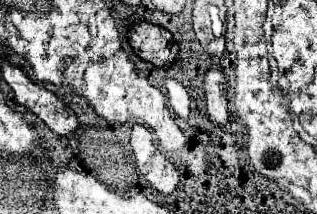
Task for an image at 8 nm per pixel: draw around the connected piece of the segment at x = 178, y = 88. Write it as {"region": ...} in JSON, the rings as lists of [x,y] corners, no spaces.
{"region":[[[166,79],[166,91],[168,91],[168,99],[170,99],[174,113],[180,119],[188,119],[190,117],[190,95],[188,95],[188,91],[174,79]]]}

